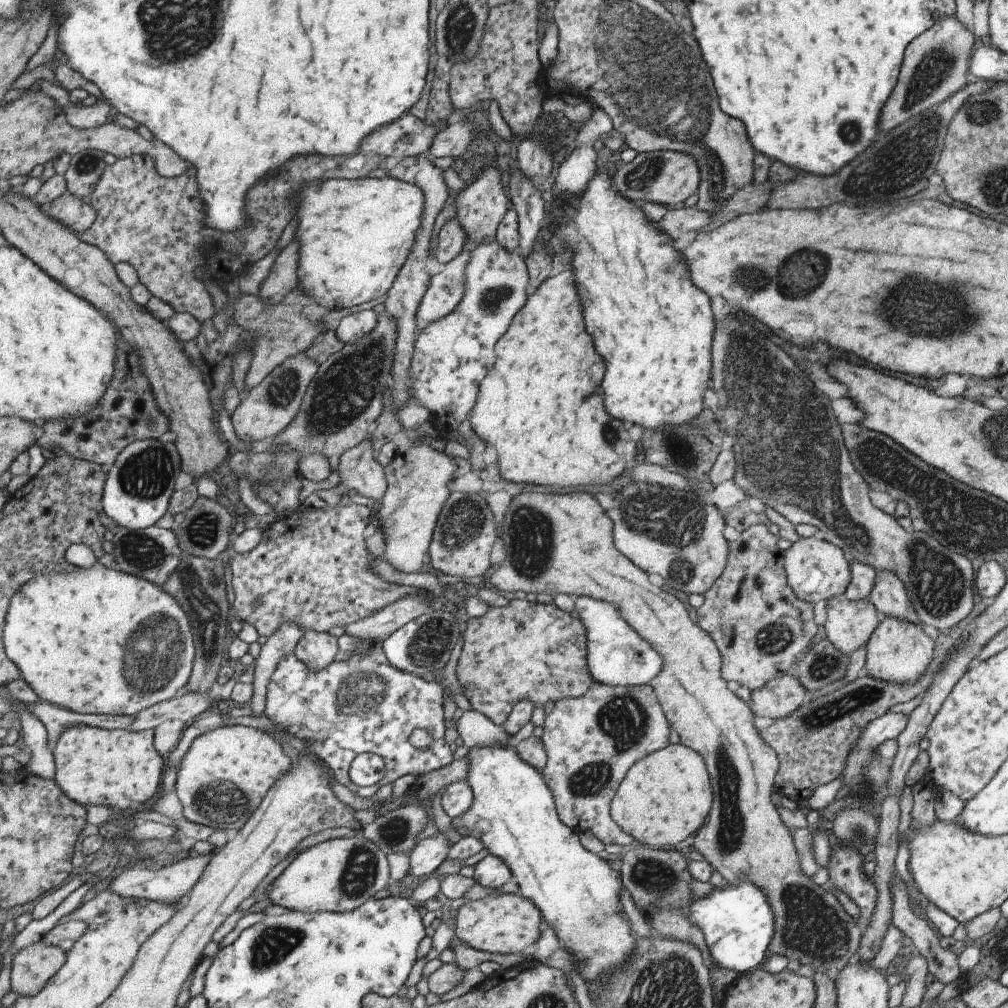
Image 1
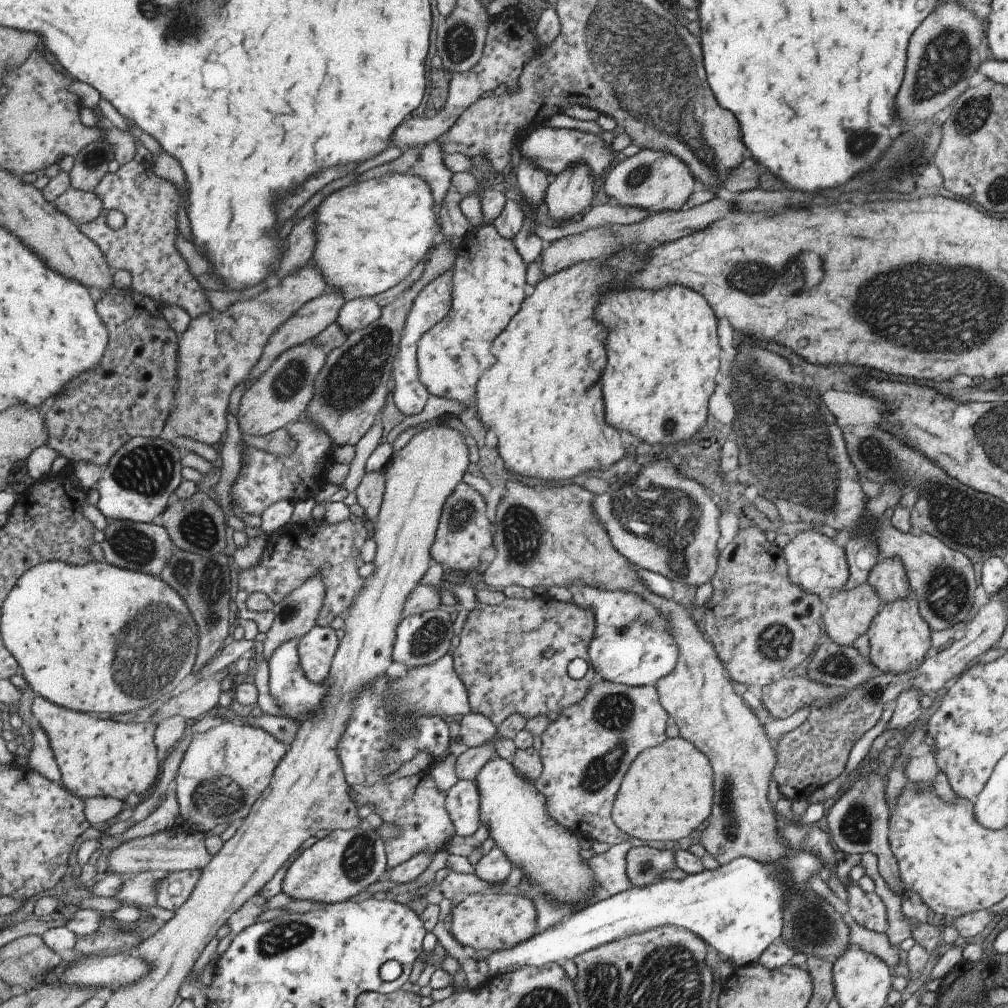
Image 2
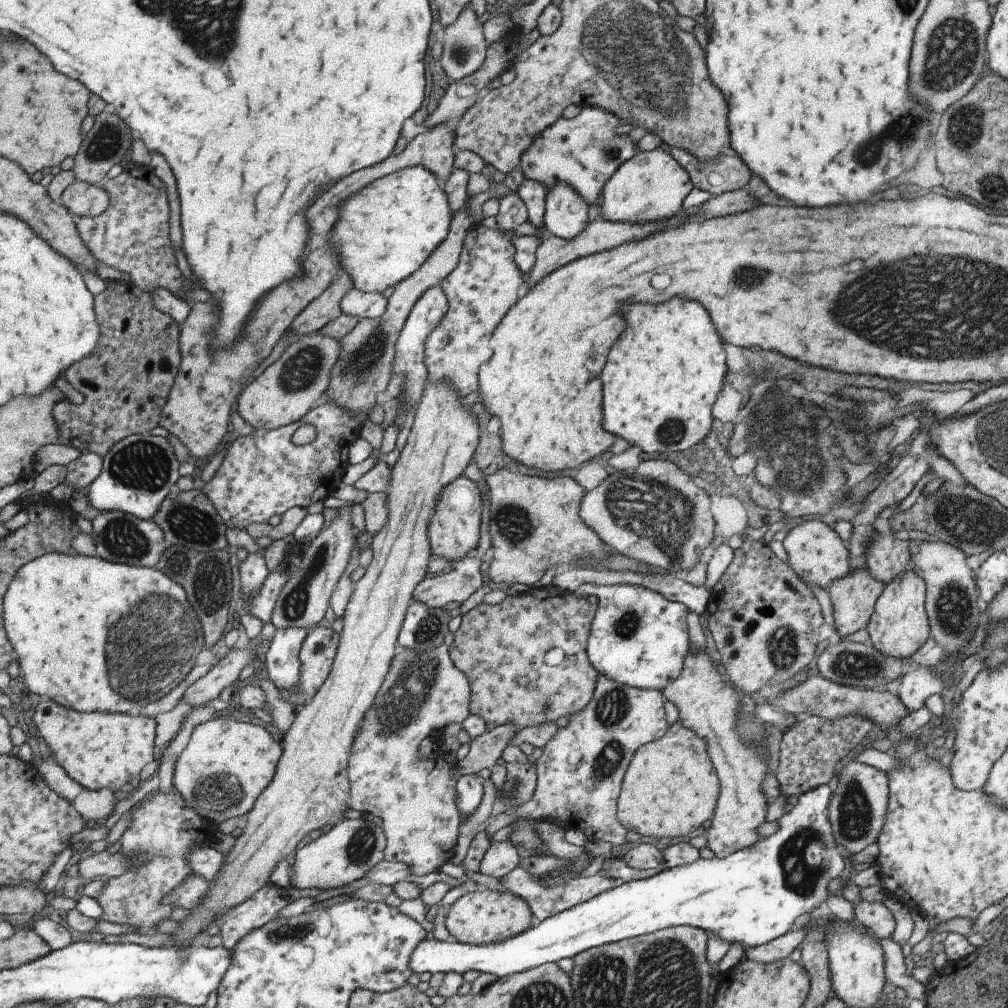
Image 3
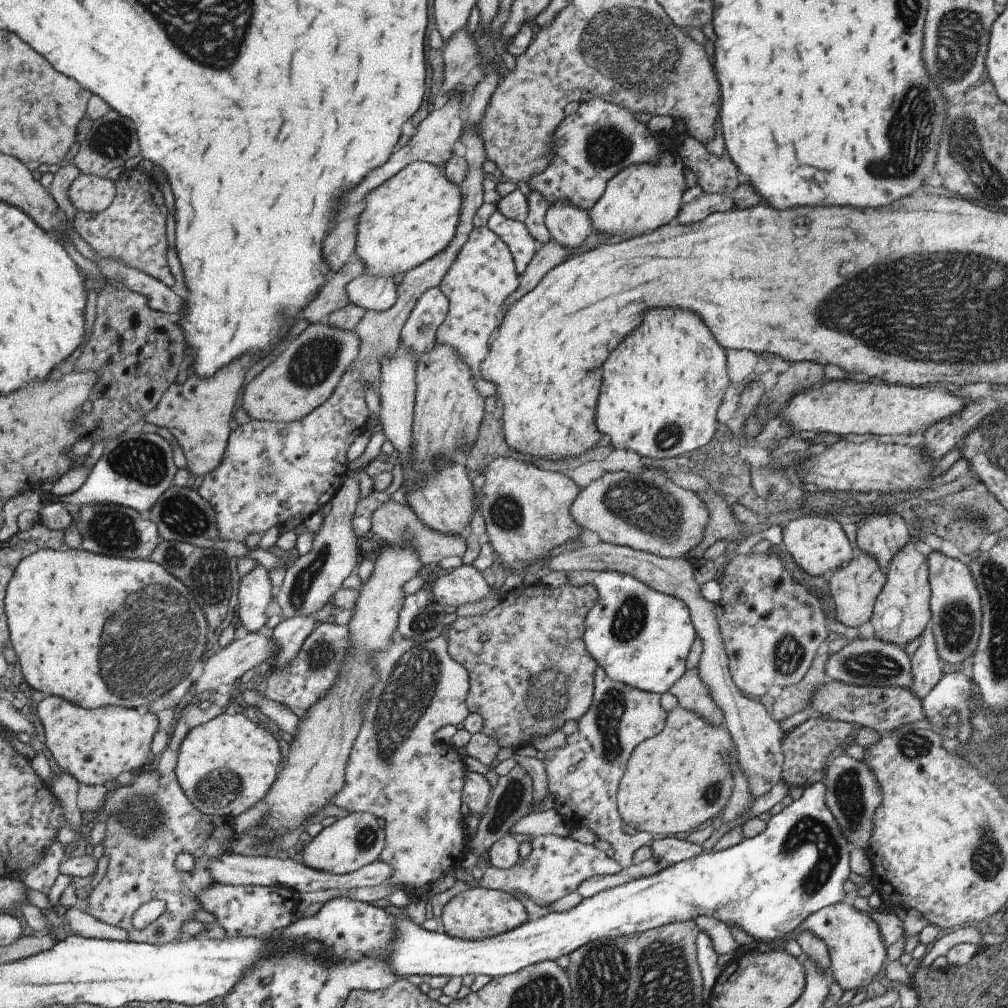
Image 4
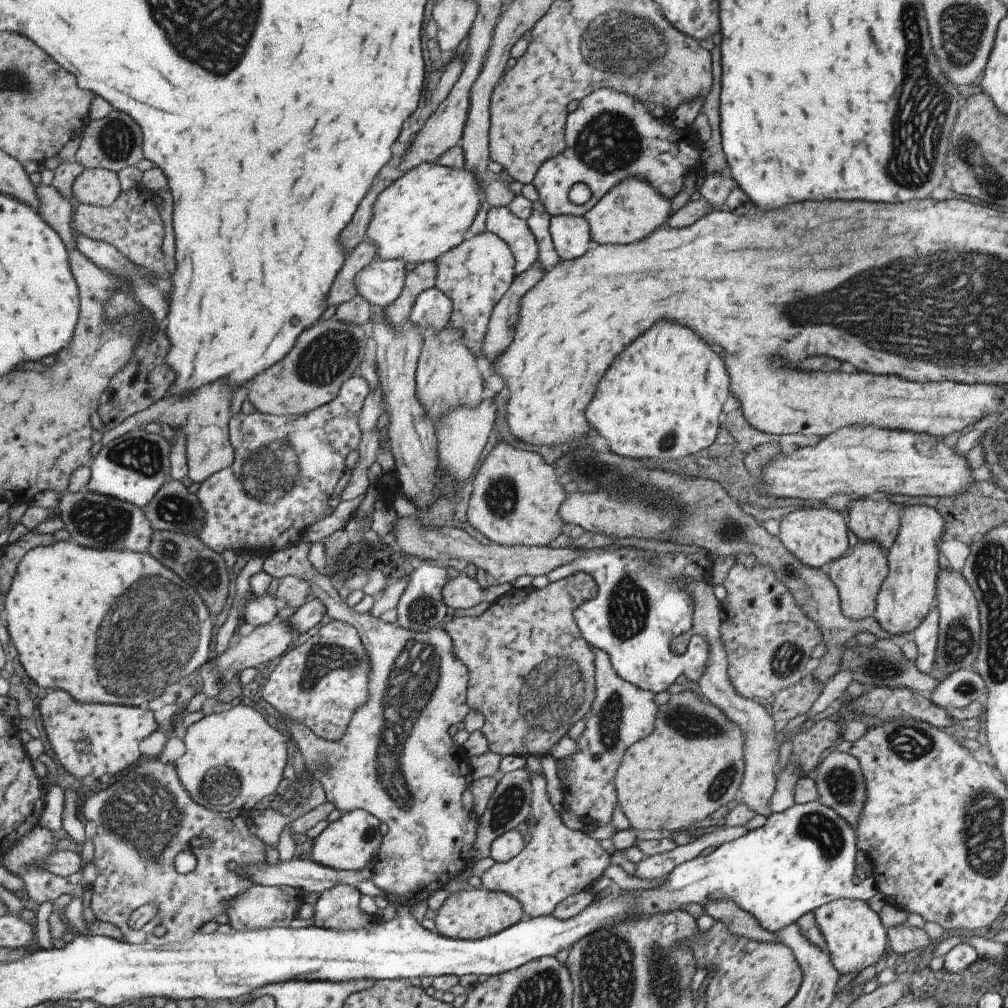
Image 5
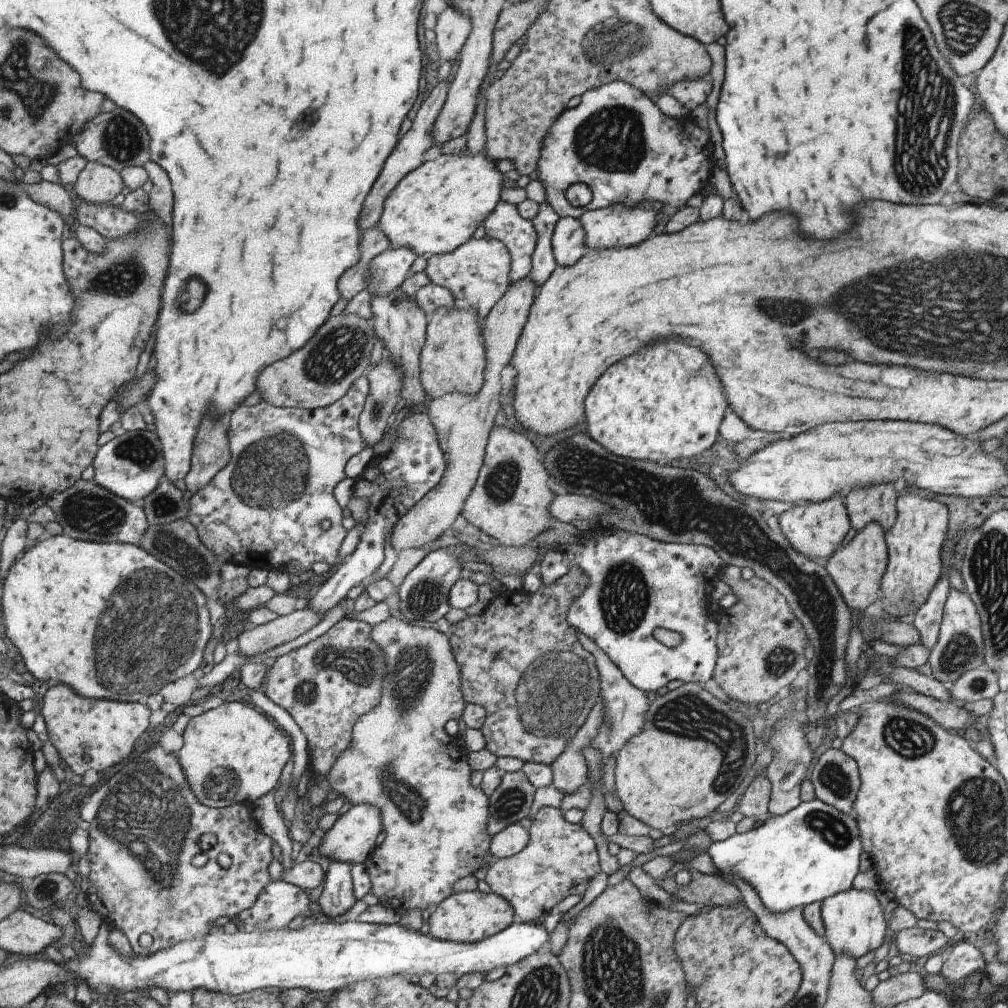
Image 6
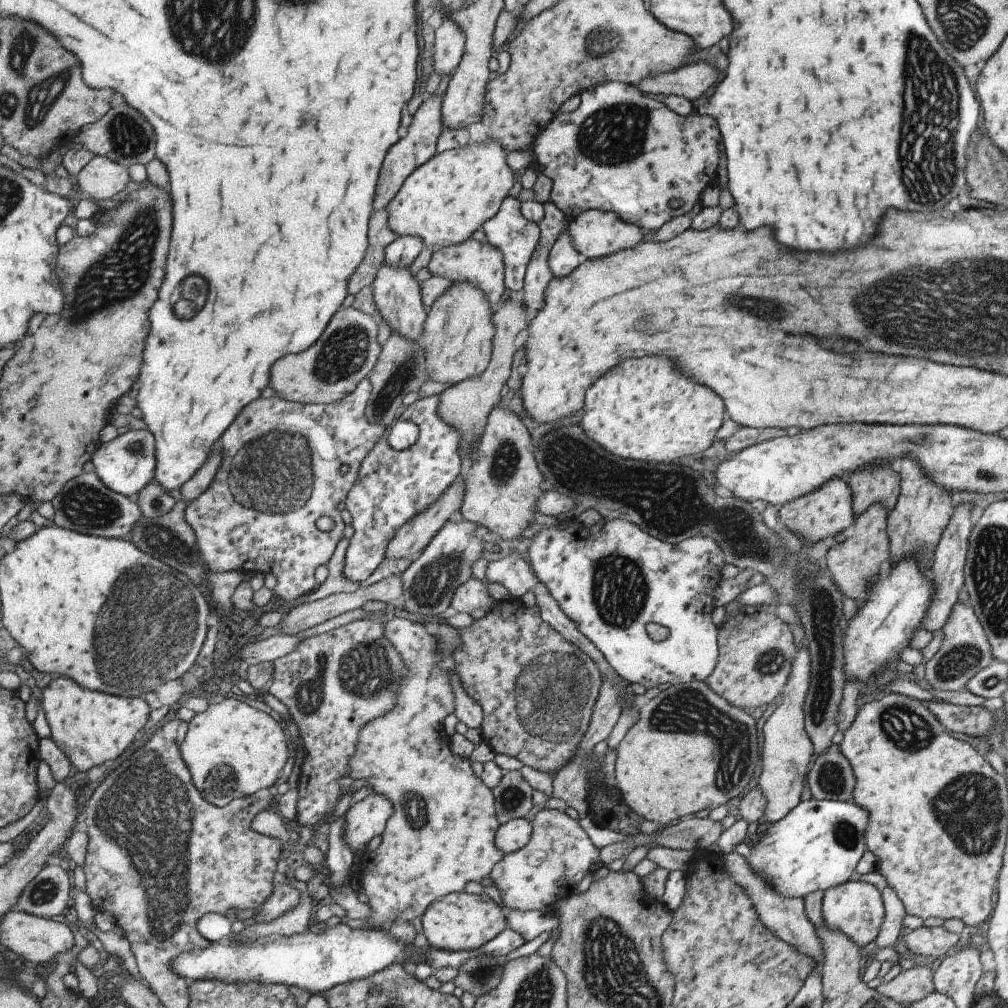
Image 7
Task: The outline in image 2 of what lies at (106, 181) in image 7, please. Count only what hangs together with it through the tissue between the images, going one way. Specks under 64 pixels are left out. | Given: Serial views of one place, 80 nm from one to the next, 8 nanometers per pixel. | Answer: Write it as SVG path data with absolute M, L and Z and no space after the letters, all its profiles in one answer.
M73 186L69 187L69 190L59 196L53 204L69 215L77 226L97 220L104 209L103 199L99 195L76 189Z

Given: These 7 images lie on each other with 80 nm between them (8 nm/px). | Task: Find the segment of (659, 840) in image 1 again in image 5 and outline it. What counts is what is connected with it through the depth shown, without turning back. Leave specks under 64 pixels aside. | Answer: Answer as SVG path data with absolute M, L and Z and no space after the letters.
M683 691L671 695L668 702L657 707L651 734L628 746L614 776L616 801L629 825L636 831L664 828L674 832L703 825L717 808L731 806L737 800L744 769L742 738L736 725L699 694Z

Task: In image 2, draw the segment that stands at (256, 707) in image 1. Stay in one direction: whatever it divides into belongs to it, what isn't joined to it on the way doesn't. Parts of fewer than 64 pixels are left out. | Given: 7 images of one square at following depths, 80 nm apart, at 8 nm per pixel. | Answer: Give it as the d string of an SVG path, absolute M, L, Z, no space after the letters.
M319 577L307 579L301 586L286 594L273 606L274 621L265 633L264 641L258 645L261 657L267 662L278 646L291 639L300 639L306 632L309 632L311 627L315 626L315 619L322 602L327 602L327 594Z

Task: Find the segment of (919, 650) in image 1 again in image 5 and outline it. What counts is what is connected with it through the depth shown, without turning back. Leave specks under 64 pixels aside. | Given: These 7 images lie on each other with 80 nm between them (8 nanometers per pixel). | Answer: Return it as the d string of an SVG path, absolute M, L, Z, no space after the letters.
M901 507L902 516L895 542L886 552L887 576L877 593L871 618L893 639L907 637L935 604L937 549L943 528L941 515L931 507Z

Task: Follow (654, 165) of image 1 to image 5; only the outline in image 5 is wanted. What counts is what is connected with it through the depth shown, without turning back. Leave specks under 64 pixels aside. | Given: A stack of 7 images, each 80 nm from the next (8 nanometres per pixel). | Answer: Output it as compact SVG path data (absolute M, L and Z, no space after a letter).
M625 177L609 187L606 193L583 215L591 240L598 244L626 245L649 236L663 224L671 212L671 201L651 183L639 177Z

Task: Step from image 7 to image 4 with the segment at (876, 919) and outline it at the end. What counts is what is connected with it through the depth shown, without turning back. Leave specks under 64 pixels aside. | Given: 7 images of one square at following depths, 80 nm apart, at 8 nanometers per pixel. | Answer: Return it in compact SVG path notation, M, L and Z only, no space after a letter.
M843 902L820 908L811 913L799 926L778 941L769 941L767 944L752 942L737 947L734 954L741 957L743 953L768 953L769 951L783 950L783 944L787 938L796 940L796 936L802 932L808 932L820 938L827 947L829 961L829 977L833 982L839 984L841 990L861 990L866 991L867 984L875 978L875 974L881 970L883 960L885 960L886 946L881 940L880 930L877 923L870 919L867 914L857 912L852 905Z

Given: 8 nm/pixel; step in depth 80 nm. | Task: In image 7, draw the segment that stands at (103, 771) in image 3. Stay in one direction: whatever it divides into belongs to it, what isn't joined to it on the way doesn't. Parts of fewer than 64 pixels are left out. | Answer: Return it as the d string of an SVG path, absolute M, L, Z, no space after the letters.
M69 677L55 678L44 687L41 692L41 706L45 721L33 721L33 730L37 734L37 738L44 739L50 737L57 743L57 746L69 757L79 771L87 772L93 766L101 766L107 760L115 760L121 756L121 752L133 742L135 734L143 728L149 708L143 700L133 698L127 700L119 695L108 695L102 692L92 691L79 686L77 682Z

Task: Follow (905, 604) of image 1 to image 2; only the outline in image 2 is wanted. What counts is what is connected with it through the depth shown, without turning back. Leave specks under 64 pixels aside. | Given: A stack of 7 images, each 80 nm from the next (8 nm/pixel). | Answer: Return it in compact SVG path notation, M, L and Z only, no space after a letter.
M879 558L869 571L866 583L876 590L881 606L901 599L909 590L905 571L898 559Z

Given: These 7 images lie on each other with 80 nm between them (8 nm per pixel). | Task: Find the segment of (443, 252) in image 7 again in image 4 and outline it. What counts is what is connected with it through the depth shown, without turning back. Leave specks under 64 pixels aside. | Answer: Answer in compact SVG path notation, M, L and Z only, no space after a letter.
M485 223L474 225L468 234L467 240L443 275L438 289L448 300L448 309L443 322L437 327L434 334L435 345L450 347L454 354L463 361L472 374L472 378L478 380L481 376L477 370L478 364L486 357L489 348L489 341L496 326L504 314L504 302L506 298L517 288L518 274L516 273L512 256L507 245L489 228Z

